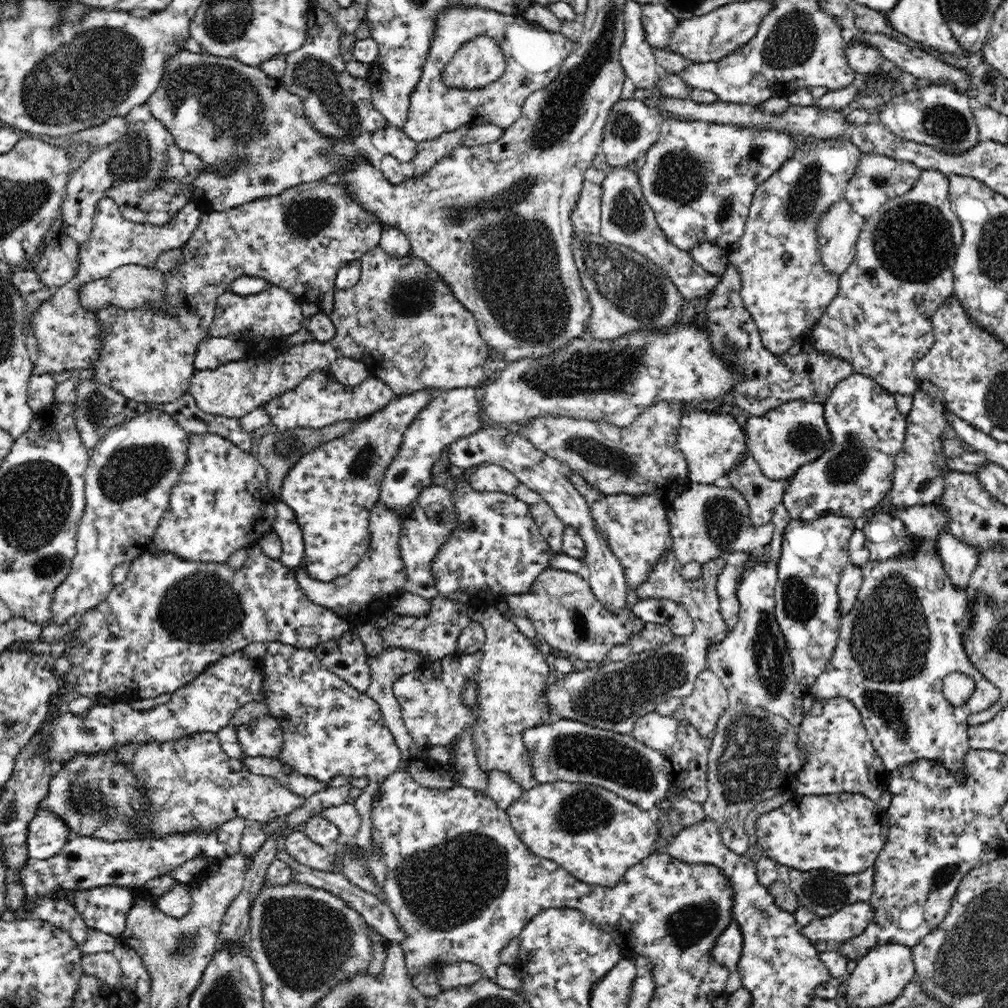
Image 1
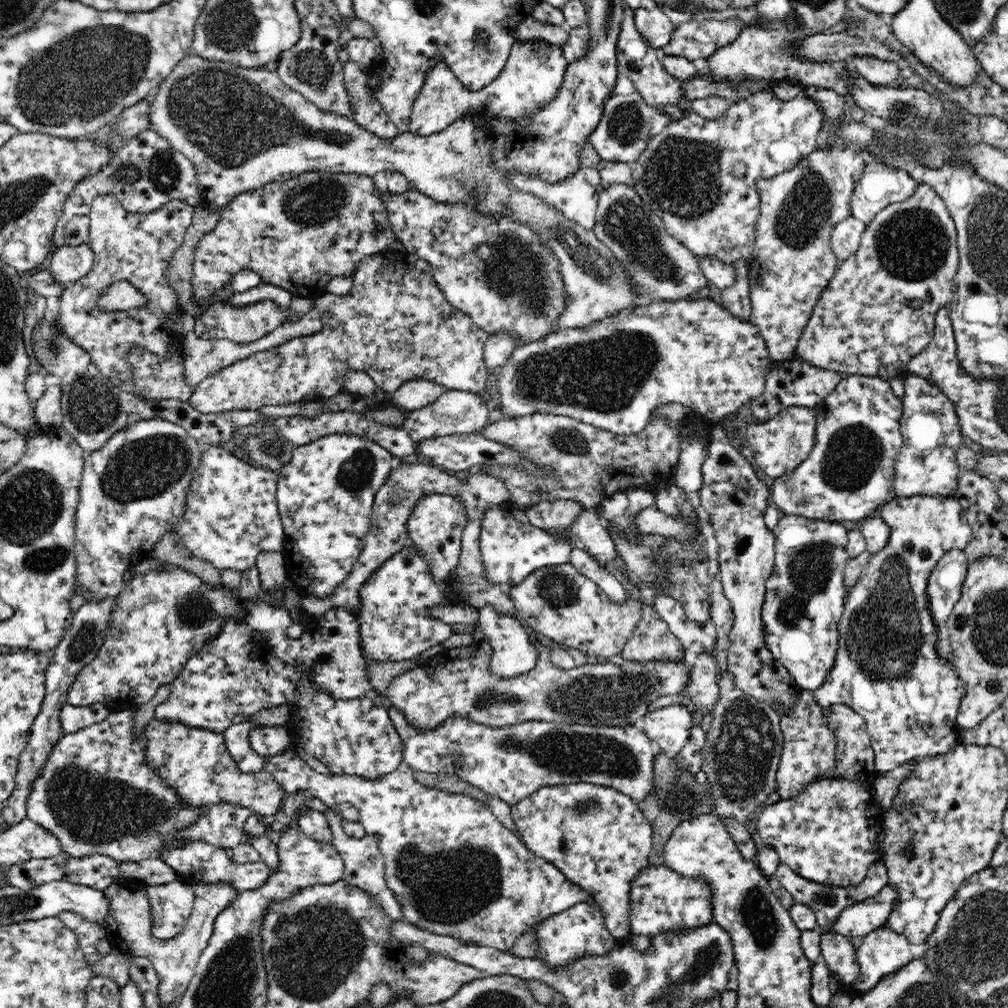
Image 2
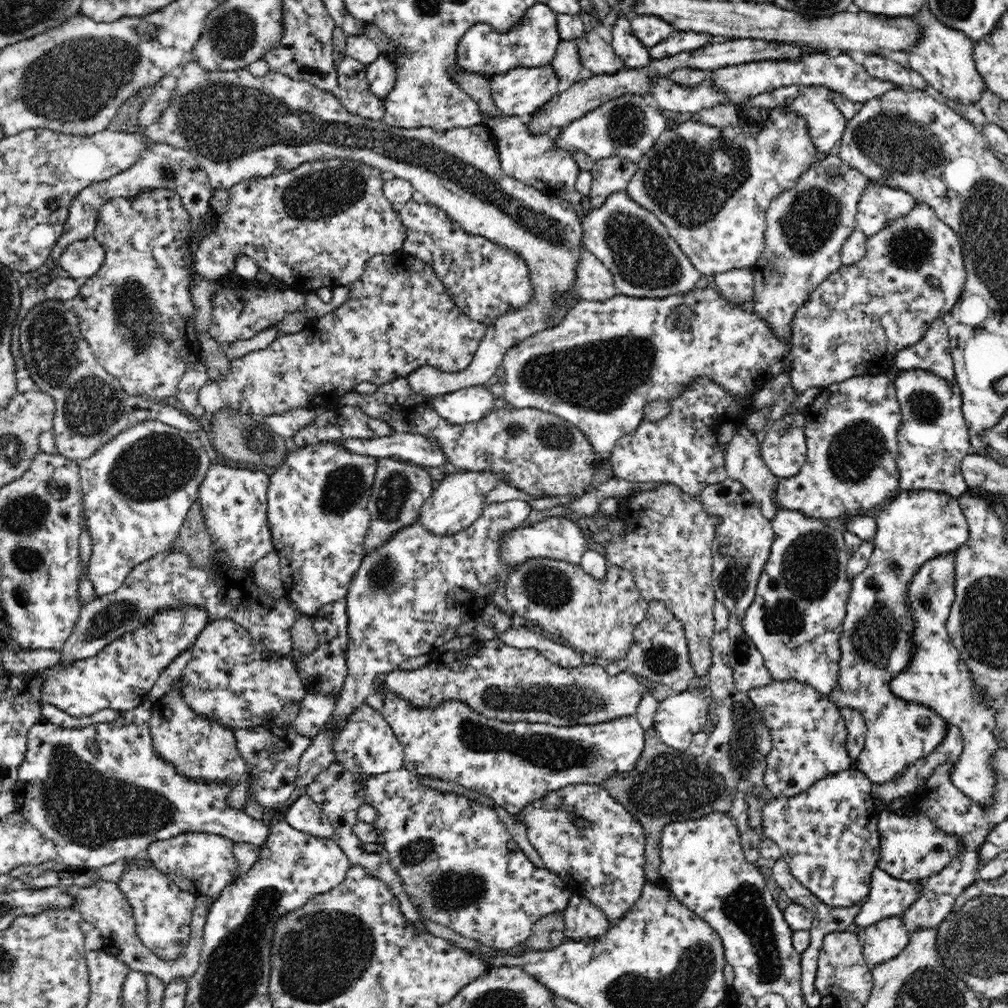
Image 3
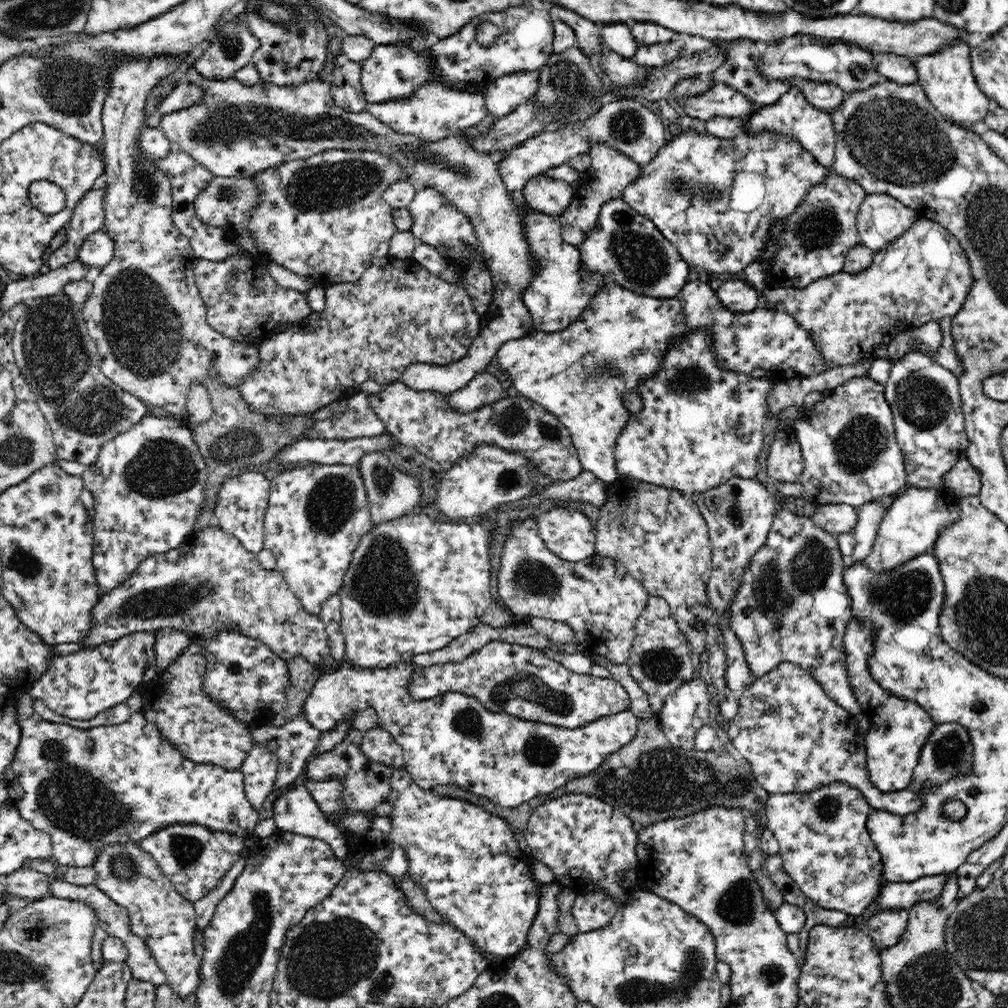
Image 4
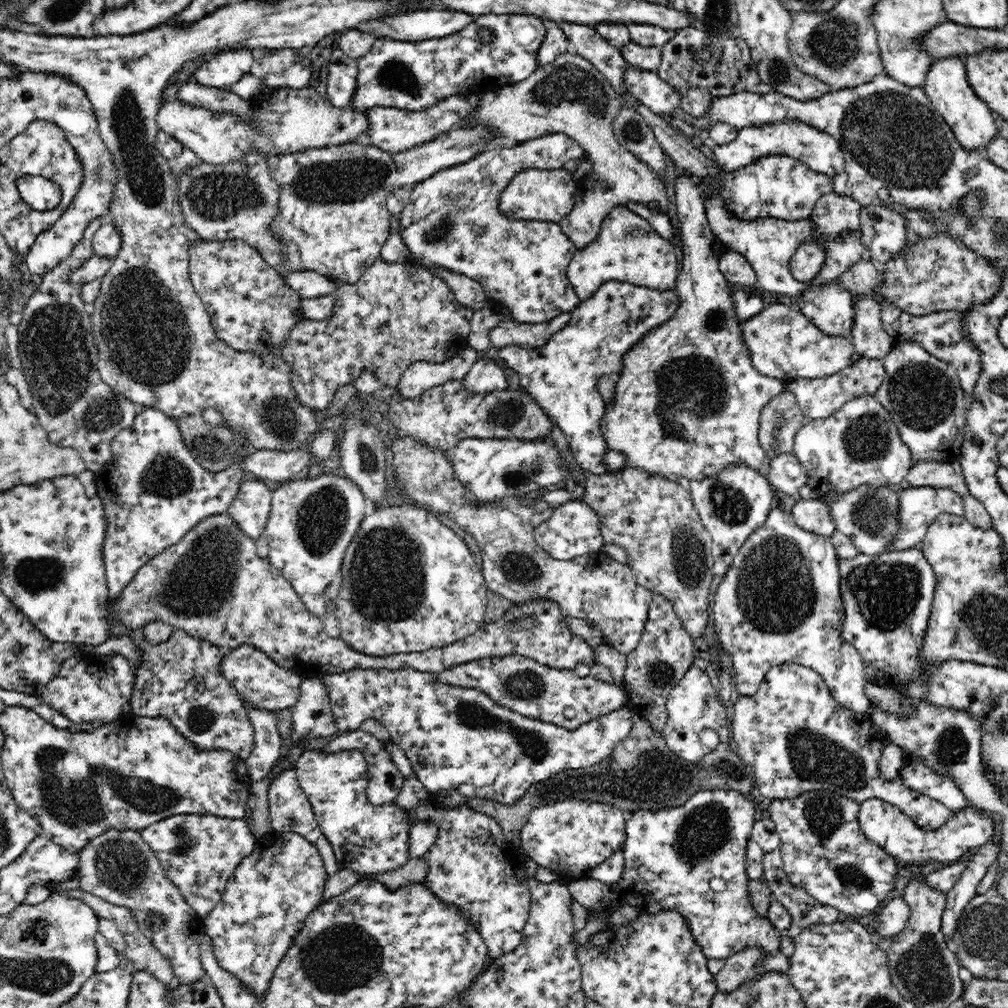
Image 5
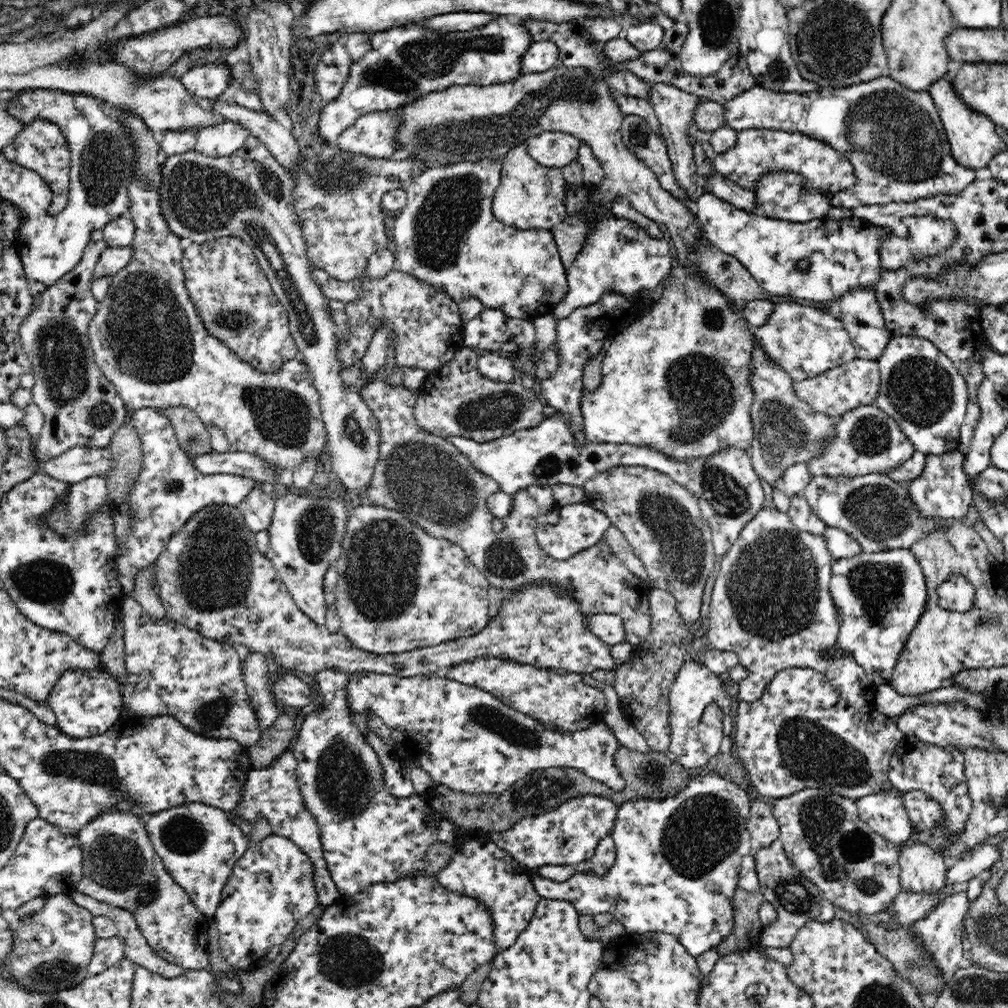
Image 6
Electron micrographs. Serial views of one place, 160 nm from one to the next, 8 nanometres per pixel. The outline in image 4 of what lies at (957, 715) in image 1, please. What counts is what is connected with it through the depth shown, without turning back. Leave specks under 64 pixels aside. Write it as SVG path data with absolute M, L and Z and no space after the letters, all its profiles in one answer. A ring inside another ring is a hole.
M910 486L887 508L886 514L879 524L872 552L864 561L872 570L878 572L892 570L920 554L931 552L934 542L938 538L938 532L961 517L959 501L948 489ZM853 618L847 627L843 643L847 653L850 684L863 710L862 713L867 716L872 725L872 730L869 730L865 736L869 779L881 792L894 793L908 788L922 744L926 742L930 732L933 732L936 723L922 706L907 698L896 696L870 677L868 668L869 655L873 652L872 635L872 626L863 626Z

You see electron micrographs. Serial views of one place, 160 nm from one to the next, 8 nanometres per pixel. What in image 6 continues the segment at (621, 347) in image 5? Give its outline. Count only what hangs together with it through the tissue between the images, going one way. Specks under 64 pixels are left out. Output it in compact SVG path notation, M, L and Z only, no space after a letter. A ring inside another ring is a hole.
M608 293L598 302L590 306L580 306L566 318L557 321L559 367L550 378L538 381L541 388L539 399L545 402L549 409L561 410L571 418L571 427L577 444L588 442L580 414L580 398L583 390L582 368L586 360L590 360L596 352L600 352L602 346L606 347L630 322L642 316L651 304L650 301L640 301L635 294L624 297L624 295Z

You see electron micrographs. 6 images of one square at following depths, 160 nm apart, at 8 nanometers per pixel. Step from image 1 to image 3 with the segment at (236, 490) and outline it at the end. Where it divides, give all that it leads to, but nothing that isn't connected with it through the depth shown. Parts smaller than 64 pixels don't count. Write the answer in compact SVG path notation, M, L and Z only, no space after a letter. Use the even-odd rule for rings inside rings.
M216 465L207 470L200 483L202 512L213 546L223 550L224 561L240 570L253 568L256 561L274 550L267 520L269 476L261 470Z

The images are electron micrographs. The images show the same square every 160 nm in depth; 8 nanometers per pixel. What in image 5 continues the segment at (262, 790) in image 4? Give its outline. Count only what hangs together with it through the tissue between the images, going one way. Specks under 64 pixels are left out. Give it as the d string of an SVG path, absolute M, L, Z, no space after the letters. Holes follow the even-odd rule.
M246 704L245 707L255 731L254 746L245 763L251 781L258 782L266 776L266 772L272 770L274 762L280 758L282 744L275 711L270 712L253 704Z

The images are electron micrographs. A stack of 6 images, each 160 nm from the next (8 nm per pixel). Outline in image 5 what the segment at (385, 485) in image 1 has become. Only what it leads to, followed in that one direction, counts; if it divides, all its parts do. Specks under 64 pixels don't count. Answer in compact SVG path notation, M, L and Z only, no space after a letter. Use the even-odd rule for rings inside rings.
M497 359L476 360L463 378L466 389L475 392L492 392L508 389L506 374Z

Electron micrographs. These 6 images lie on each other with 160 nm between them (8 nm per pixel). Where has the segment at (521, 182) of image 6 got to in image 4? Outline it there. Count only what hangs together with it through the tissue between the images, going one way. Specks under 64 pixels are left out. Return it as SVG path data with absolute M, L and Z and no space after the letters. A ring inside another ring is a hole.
M545 174L533 177L522 187L523 198L527 206L542 216L560 216L568 208L574 190L570 184L546 177Z

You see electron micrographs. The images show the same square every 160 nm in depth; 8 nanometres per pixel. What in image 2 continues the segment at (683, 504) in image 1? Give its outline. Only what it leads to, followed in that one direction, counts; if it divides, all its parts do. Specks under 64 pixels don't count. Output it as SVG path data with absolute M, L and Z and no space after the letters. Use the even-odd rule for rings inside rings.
M654 506L644 508L636 516L635 524L642 534L672 536L680 541L688 541L691 534L683 518L672 518Z

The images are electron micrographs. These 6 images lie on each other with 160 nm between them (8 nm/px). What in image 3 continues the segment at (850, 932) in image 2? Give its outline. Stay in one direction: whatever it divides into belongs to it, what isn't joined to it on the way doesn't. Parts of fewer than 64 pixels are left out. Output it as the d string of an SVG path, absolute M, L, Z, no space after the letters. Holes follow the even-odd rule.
M876 868L871 878L869 895L862 902L854 921L858 926L866 927L884 918L901 916L919 894L919 881L900 880Z

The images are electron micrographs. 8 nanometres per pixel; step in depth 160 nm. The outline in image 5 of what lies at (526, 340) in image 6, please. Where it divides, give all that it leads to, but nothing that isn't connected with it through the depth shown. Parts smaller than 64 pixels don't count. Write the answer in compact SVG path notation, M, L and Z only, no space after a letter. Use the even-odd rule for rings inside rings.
M489 306L476 311L471 318L468 334L468 347L485 353L492 346L490 331L496 328L503 319L503 312L496 312Z

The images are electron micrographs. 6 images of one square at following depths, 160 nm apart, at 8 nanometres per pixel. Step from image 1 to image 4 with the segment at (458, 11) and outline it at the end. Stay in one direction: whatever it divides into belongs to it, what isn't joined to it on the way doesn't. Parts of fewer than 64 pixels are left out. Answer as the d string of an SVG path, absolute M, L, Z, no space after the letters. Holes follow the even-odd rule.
M522 71L497 77L483 90L486 107L496 118L510 115L518 105L528 103L536 94L540 71Z

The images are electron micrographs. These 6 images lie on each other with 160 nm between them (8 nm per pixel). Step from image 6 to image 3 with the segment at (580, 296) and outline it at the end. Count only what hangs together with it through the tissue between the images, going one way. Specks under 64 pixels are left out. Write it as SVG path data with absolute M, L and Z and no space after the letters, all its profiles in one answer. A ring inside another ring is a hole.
M624 190L611 194L596 210L580 218L584 247L608 267L619 294L666 298L694 290L700 271L670 237L652 211L638 205Z

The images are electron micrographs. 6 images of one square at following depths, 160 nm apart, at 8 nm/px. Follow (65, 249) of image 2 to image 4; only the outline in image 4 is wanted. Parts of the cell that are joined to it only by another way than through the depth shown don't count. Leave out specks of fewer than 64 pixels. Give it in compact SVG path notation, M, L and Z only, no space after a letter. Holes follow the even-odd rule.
M103 228L93 232L82 244L78 260L94 268L104 268L113 258L115 243Z

